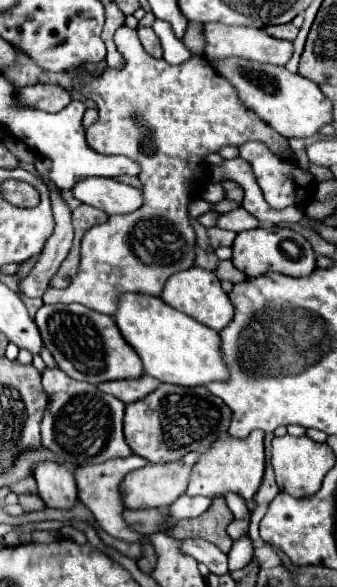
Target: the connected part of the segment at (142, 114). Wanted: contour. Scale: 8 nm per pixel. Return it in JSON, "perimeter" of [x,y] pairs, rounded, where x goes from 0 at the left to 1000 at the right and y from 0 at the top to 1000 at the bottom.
{"perimeter":[[[353,46],[341,56],[341,77],[353,90],[377,101],[365,118],[318,118],[294,135],[252,128],[223,138],[234,155],[276,169],[294,182],[294,203],[258,220],[258,247],[294,261],[365,261],[371,267],[418,281],[412,308],[424,312],[430,346],[389,366],[335,366],[306,383],[270,387],[240,411],[240,451],[228,472],[211,475],[205,489],[163,492],[145,489],[128,503],[128,516],[240,516],[288,533],[341,537],[347,513],[359,499],[448,499],[472,503],[490,479],[543,458],[573,455],[579,445],[579,394],[561,380],[555,353],[567,346],[561,308],[591,315],[614,302],[614,261],[644,261],[662,247],[721,247],[727,240],[769,240],[792,247],[816,264],[858,254],[858,240],[816,227],[792,210],[780,210],[751,189],[709,179],[697,148],[685,148],[662,131],[650,131],[608,97],[573,94],[537,111],[501,111],[490,101],[448,97],[412,63],[407,49]]]}

